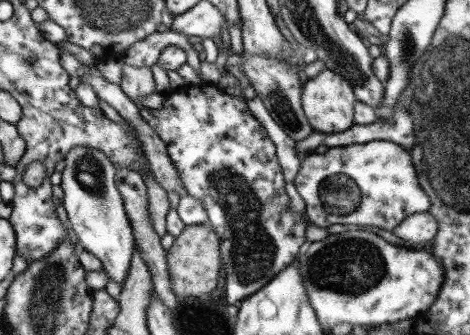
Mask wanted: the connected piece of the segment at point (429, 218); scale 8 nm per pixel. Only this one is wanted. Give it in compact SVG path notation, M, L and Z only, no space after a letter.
M421 211L406 216L390 232L405 242L428 244L437 232L437 222L429 211Z

